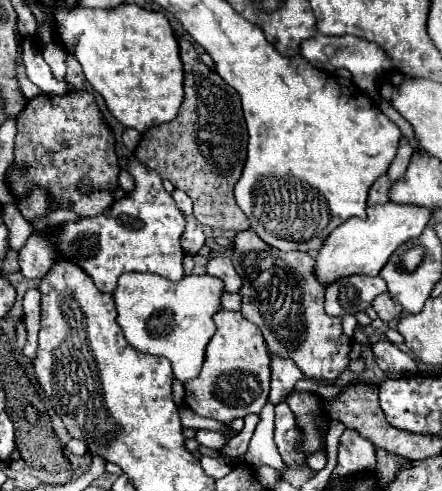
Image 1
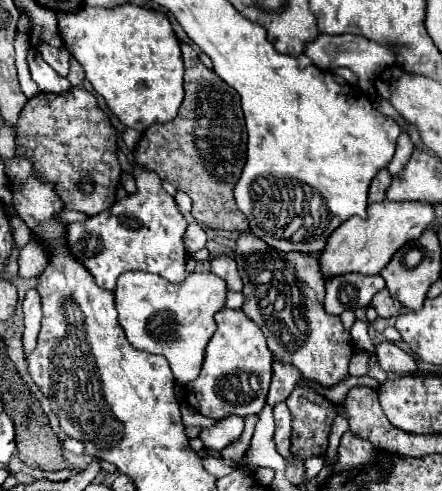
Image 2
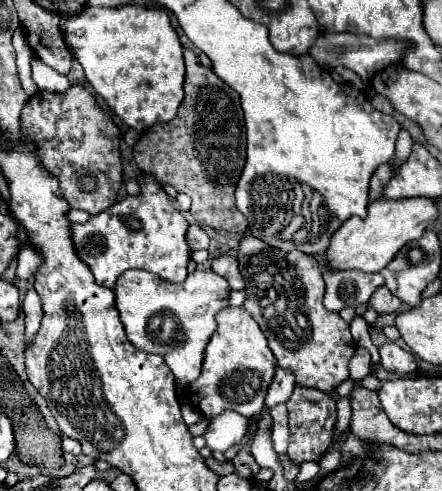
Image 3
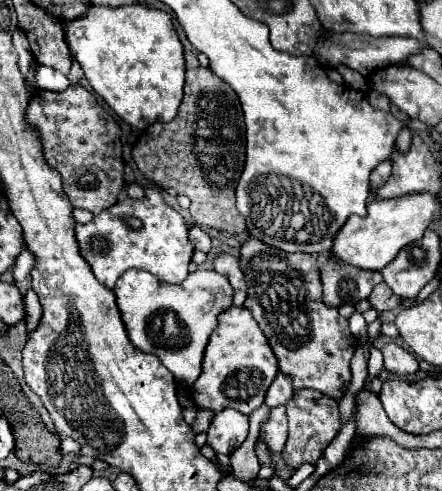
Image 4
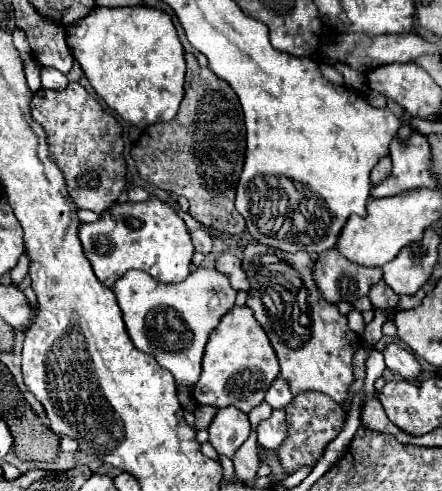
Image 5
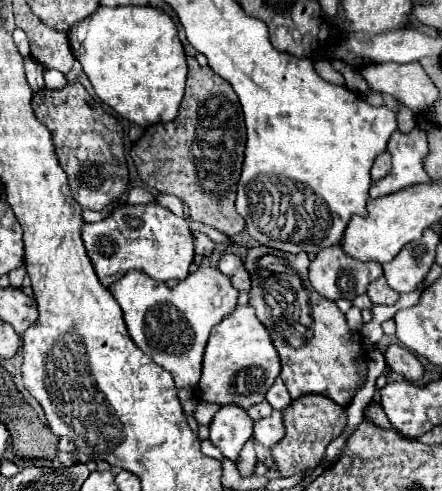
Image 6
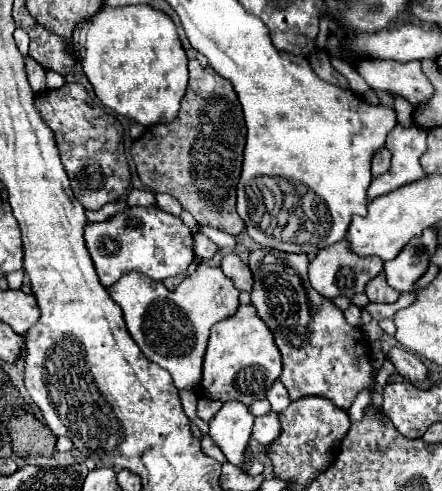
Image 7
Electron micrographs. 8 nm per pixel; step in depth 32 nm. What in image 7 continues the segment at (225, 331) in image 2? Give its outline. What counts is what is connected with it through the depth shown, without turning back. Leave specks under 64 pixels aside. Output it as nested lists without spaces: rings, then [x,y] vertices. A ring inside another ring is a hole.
[[[238,306],[236,314],[224,318],[222,322],[212,326],[208,348],[204,354],[204,370],[202,370],[202,394],[210,400],[218,400],[222,404],[236,400],[244,406],[254,404],[264,398],[268,388],[282,372],[280,352],[272,340],[270,330],[256,314],[254,306]]]

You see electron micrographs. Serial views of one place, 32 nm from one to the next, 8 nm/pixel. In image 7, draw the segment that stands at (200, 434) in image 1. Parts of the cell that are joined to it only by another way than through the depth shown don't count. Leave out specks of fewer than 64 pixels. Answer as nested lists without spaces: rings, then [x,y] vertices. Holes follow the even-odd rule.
[[[236,402],[224,404],[210,420],[210,438],[234,466],[242,466],[244,448],[252,436],[252,424],[254,416],[244,404]]]

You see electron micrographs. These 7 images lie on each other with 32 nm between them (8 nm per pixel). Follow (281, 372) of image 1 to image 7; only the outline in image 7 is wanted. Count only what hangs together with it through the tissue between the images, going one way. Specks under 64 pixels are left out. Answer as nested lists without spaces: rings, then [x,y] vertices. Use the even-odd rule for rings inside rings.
[[[280,380],[274,382],[274,386],[268,390],[266,394],[268,402],[272,404],[272,412],[282,412],[284,408],[288,408],[288,404],[292,402],[290,396],[288,396],[288,390],[284,388],[284,384]]]

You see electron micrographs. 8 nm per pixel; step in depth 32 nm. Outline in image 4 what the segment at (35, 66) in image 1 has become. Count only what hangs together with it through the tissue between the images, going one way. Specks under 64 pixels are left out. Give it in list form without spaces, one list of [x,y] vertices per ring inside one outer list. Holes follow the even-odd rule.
[[[34,62],[34,64],[36,64],[36,68],[34,68],[34,72],[36,72],[36,84],[38,84],[40,90],[64,92],[64,90],[70,86],[68,78],[66,78],[62,72],[58,72],[58,70],[54,70],[54,68],[46,68],[46,66],[40,64],[40,62]]]

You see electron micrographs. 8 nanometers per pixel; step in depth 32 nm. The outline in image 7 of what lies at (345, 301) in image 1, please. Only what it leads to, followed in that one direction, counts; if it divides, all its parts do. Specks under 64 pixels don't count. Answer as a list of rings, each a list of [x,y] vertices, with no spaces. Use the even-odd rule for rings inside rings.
[[[344,240],[340,244],[332,244],[332,248],[324,248],[324,252],[316,254],[316,258],[310,262],[310,284],[324,298],[336,298],[336,296],[352,298],[354,294],[362,294],[366,284],[372,278],[376,278],[380,272],[382,272],[380,260],[364,260],[360,256],[352,256],[352,252],[348,252],[348,244]]]

